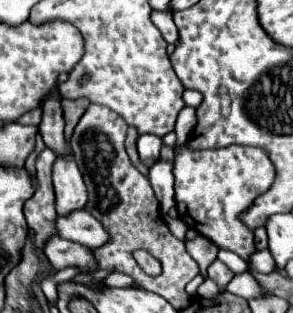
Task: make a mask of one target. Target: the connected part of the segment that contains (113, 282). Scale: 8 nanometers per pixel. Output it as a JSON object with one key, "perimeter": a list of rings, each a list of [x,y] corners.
{"perimeter":[[[119,272],[111,273],[104,281],[109,287],[130,287],[136,285],[135,281],[130,276]]]}

